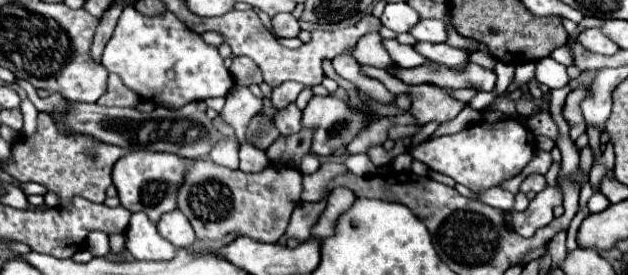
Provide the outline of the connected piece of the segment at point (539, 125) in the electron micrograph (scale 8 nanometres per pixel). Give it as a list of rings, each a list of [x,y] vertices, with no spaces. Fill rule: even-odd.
[[[541,111],[539,117],[531,117],[527,119],[527,127],[535,133],[535,135],[545,135],[545,137],[551,137],[551,139],[557,139],[559,133],[557,133],[557,125],[553,123],[551,115],[547,111]]]

